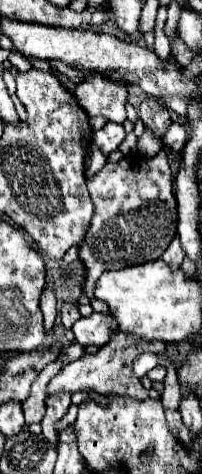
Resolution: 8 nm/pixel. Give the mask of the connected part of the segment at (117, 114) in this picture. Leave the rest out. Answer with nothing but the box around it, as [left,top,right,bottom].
[74,73,128,123]

